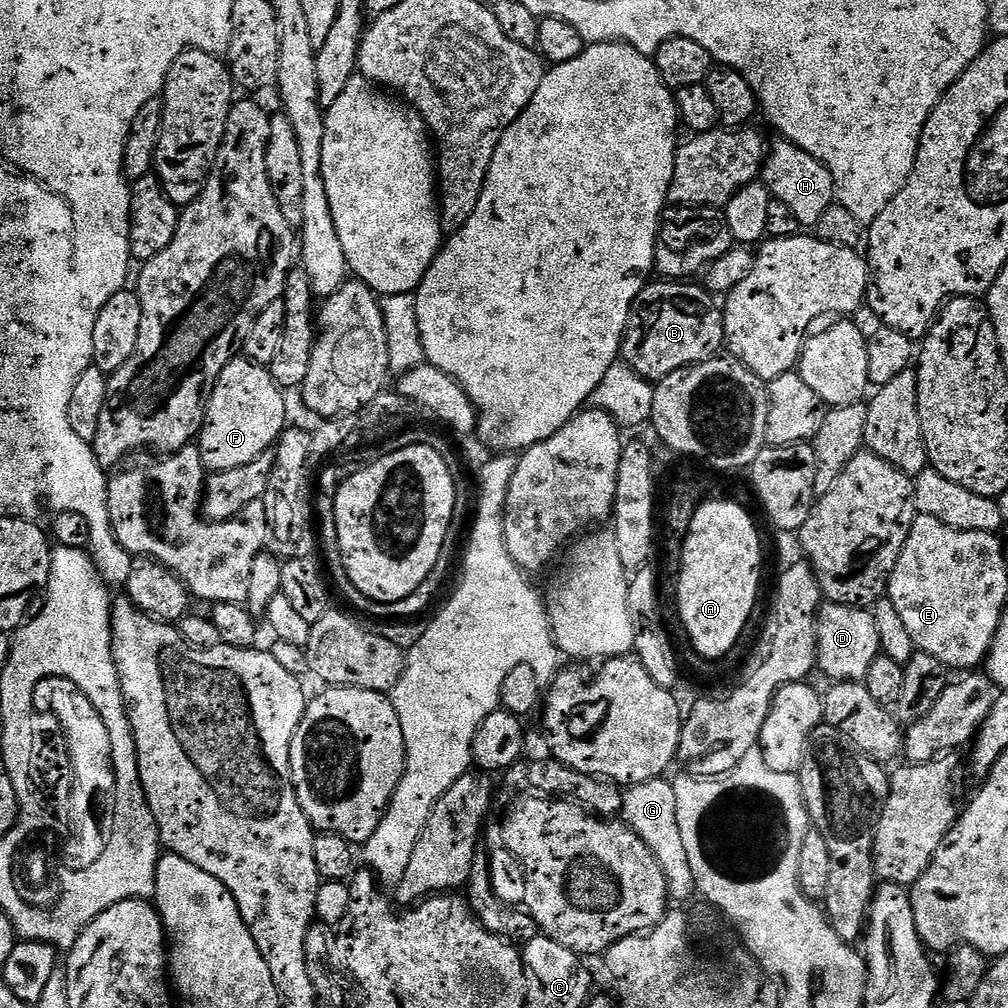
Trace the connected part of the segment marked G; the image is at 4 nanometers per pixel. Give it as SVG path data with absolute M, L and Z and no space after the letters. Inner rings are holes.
M661 778L631 785L624 792L622 820L636 831L646 846L650 846L654 858L658 858L666 874L669 897L673 901L695 897L694 870L690 870L690 858L686 858L686 845L682 843L682 833L678 830L678 798L674 798L672 780Z

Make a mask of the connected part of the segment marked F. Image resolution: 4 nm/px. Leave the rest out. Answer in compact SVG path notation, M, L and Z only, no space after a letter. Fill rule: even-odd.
M243 358L232 359L222 374L218 374L218 382L204 412L204 426L200 429L198 447L205 469L209 473L235 470L269 451L289 423L284 396L285 393L276 385L271 371L265 365Z

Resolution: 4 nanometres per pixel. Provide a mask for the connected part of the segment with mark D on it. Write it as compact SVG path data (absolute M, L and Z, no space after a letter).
M825 603L816 617L816 663L819 668L830 674L835 682L846 680L863 681L870 670L870 664L876 656L881 655L880 639L876 617L867 607L852 608L848 604Z

